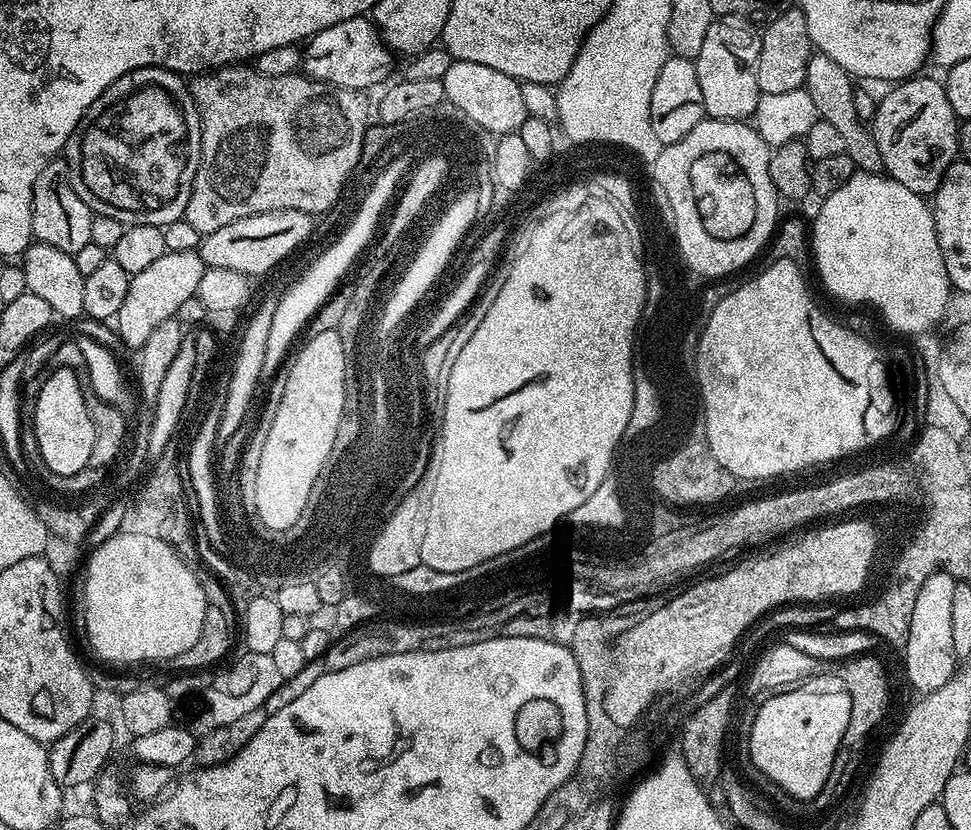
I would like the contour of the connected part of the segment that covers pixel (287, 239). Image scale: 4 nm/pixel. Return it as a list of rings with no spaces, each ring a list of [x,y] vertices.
[[[293,208],[238,218],[230,222],[230,226],[222,226],[222,230],[207,233],[201,239],[198,251],[202,262],[209,268],[238,270],[238,274],[257,278],[275,264],[282,263],[299,244],[307,242],[312,232],[312,220],[309,213]]]

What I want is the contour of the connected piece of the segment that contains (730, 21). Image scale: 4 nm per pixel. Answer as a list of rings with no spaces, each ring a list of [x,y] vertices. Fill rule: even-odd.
[[[744,14],[713,19],[710,30],[706,30],[706,42],[702,42],[696,69],[704,110],[711,119],[747,121],[755,117],[762,95],[756,84],[761,35],[761,29]]]

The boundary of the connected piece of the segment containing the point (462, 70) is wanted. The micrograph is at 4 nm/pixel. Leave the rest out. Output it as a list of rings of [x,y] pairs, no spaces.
[[[453,60],[443,81],[447,103],[462,110],[467,118],[476,122],[482,130],[490,132],[493,137],[519,132],[522,122],[529,116],[525,103],[522,102],[521,81],[493,70],[490,66],[481,66],[479,62]]]

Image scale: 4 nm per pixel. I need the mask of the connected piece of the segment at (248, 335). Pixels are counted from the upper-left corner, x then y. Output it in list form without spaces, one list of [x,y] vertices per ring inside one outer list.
[[[270,281],[264,297],[260,300],[260,305],[256,309],[254,309],[255,307],[251,309],[252,317],[249,318],[248,325],[245,326],[244,333],[240,336],[240,349],[236,352],[236,365],[233,366],[232,377],[228,380],[228,392],[223,393],[224,408],[221,410],[221,422],[218,423],[213,444],[216,450],[224,448],[226,442],[230,442],[231,436],[238,431],[238,426],[242,426],[246,406],[250,406],[250,402],[254,400],[254,390],[258,386],[258,374],[262,374],[262,361],[266,358],[266,338],[269,337],[270,326],[273,324],[274,310],[277,309],[285,289],[285,282]]]

